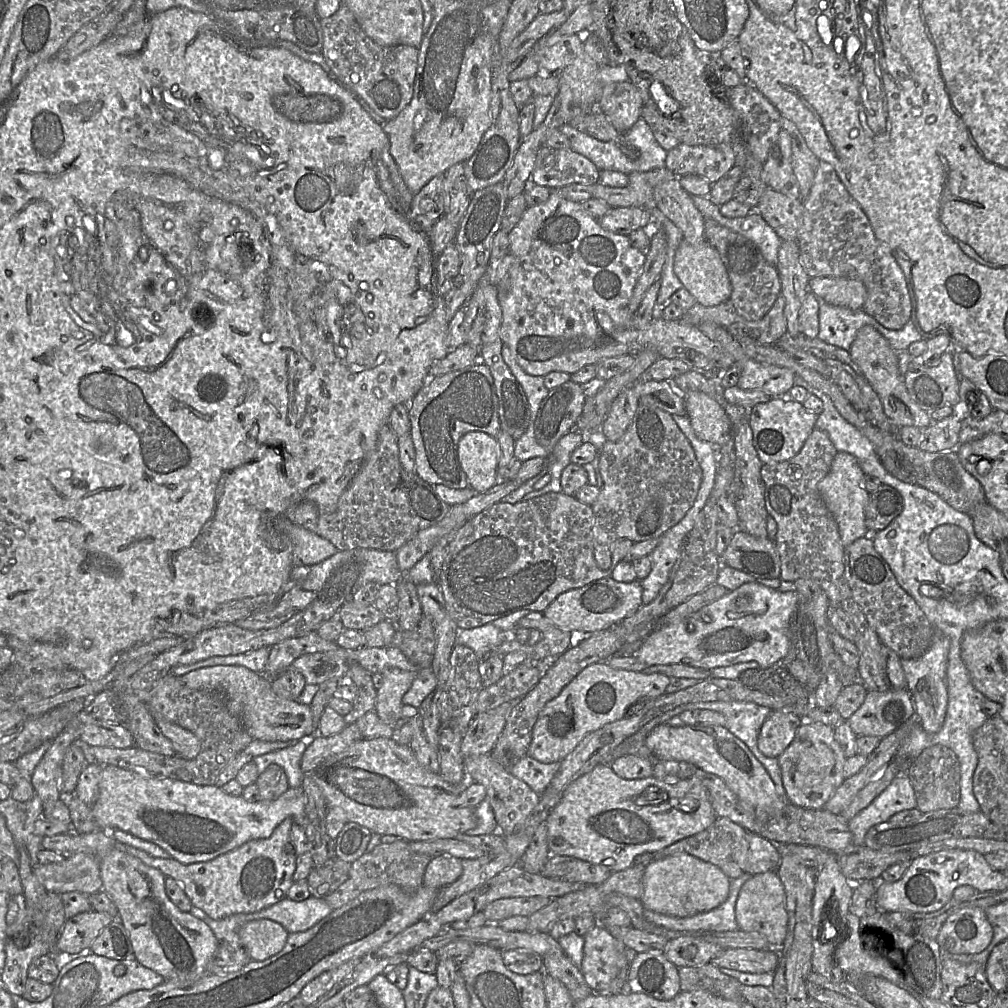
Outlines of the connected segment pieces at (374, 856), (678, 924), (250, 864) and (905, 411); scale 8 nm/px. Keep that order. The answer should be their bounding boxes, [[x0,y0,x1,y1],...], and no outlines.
[[324,839,432,909],[644,873,753,932],[115,817,297,920],[849,325,933,429]]

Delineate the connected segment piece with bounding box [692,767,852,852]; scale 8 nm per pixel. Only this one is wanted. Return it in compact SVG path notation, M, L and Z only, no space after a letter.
M697 767L692 777L697 778L707 789L708 797L718 818L728 818L746 831L753 832L776 845L809 845L840 852L852 845L852 833L848 822L840 815L834 815L825 809L805 809L787 804L782 811L756 810L744 804L725 782Z

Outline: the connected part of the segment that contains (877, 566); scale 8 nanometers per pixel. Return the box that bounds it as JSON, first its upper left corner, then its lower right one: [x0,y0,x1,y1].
[844,533,934,659]

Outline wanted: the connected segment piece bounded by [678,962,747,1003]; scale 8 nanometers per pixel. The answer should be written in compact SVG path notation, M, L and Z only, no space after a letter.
M710 962L695 967L680 967L678 974L680 991L706 991L726 1000L747 1003L741 993L742 983L723 974Z

